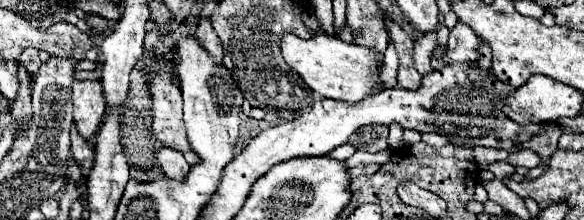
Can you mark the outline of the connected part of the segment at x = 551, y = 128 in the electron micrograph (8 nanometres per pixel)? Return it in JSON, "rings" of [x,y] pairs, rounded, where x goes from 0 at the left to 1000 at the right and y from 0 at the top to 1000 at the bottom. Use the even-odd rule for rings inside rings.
{"rings":[[[932,555],[925,564],[928,600],[911,618],[904,645],[897,645],[901,673],[914,682],[925,700],[925,745],[935,745],[938,718],[949,700],[952,664],[955,664],[955,627],[969,600],[962,573],[955,573],[952,555]]]}

